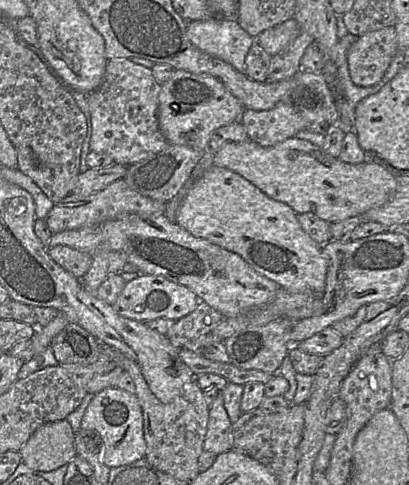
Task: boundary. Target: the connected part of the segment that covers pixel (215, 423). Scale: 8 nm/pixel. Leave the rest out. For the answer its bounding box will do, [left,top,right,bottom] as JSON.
[204,394,233,455]

